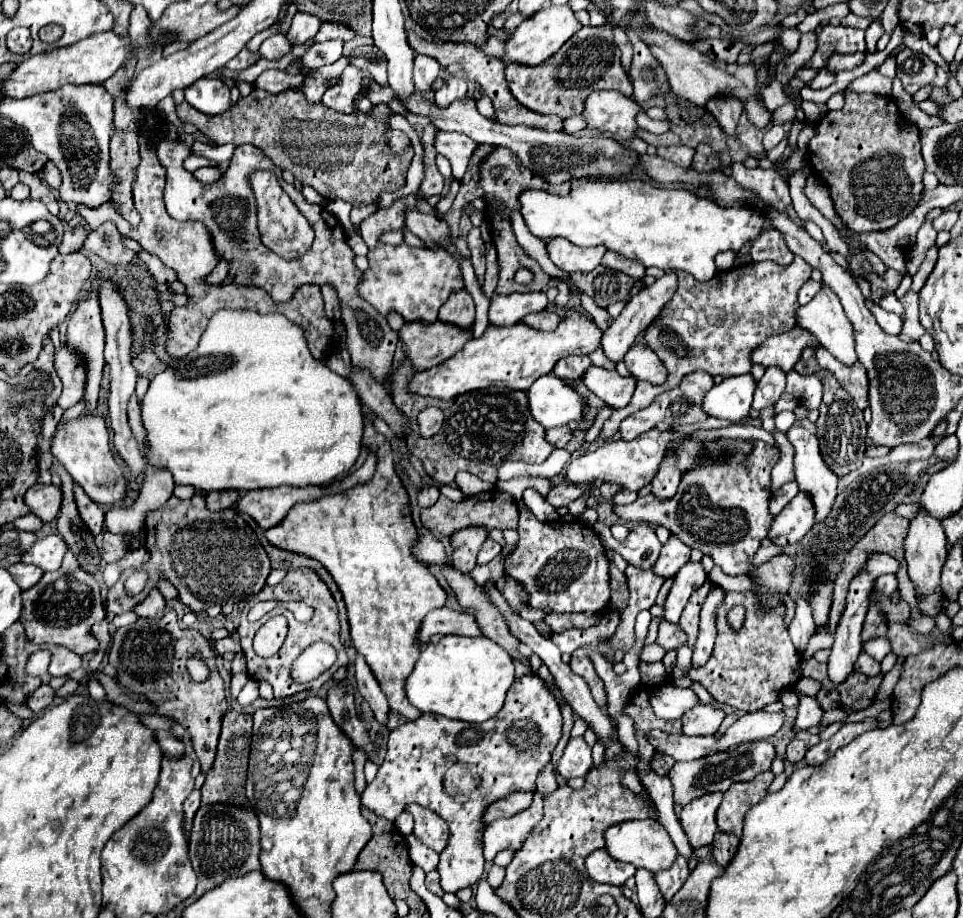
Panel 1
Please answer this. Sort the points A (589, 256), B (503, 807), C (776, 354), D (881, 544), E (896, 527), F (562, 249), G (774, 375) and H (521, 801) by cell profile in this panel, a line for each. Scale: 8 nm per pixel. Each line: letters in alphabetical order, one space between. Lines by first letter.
A F
B H
C
D E
G

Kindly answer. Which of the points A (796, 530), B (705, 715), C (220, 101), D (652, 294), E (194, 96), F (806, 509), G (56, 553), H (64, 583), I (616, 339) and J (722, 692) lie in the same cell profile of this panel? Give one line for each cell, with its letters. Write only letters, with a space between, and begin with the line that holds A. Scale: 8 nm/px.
A F
B
C E
D I
G
H
J

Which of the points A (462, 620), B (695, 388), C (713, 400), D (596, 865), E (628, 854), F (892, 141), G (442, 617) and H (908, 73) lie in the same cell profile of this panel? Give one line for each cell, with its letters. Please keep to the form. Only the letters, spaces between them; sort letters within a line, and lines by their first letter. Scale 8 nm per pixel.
A G
B
C
D
E
F
H

